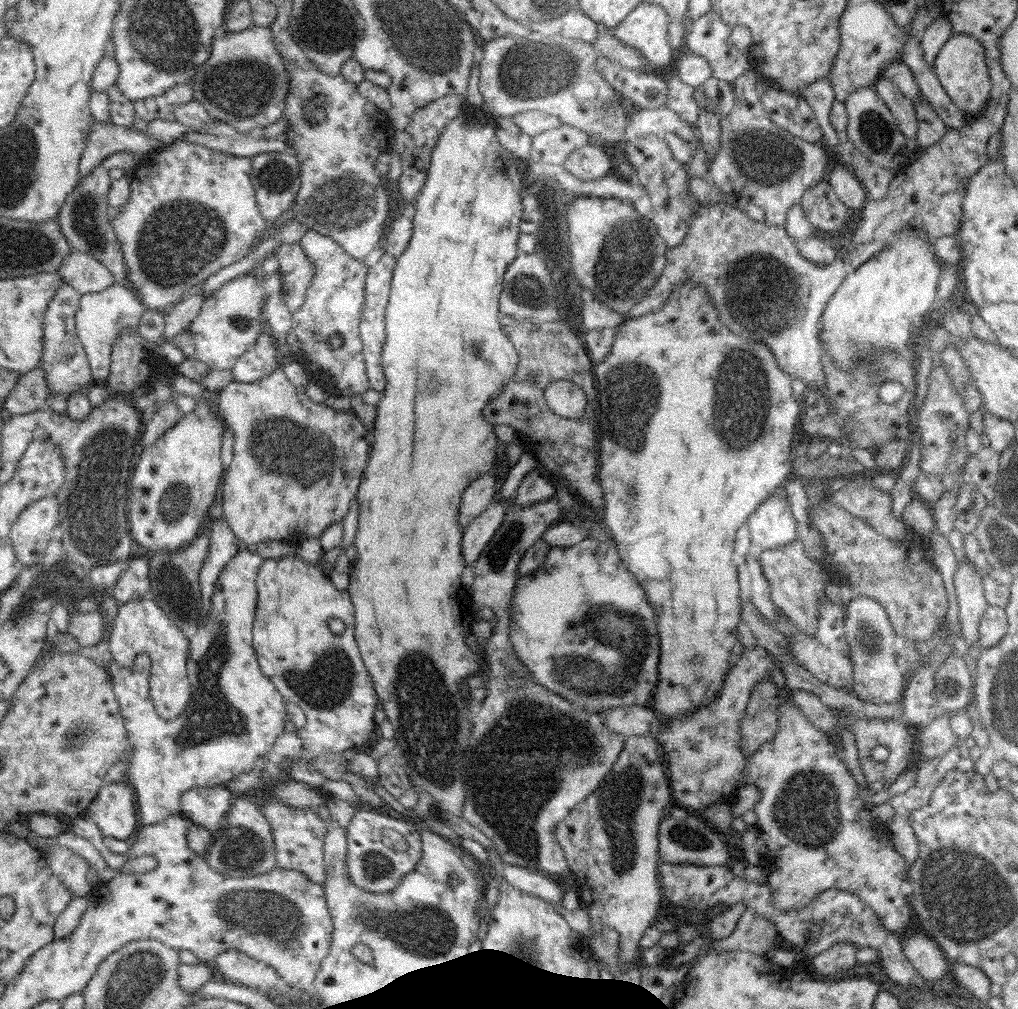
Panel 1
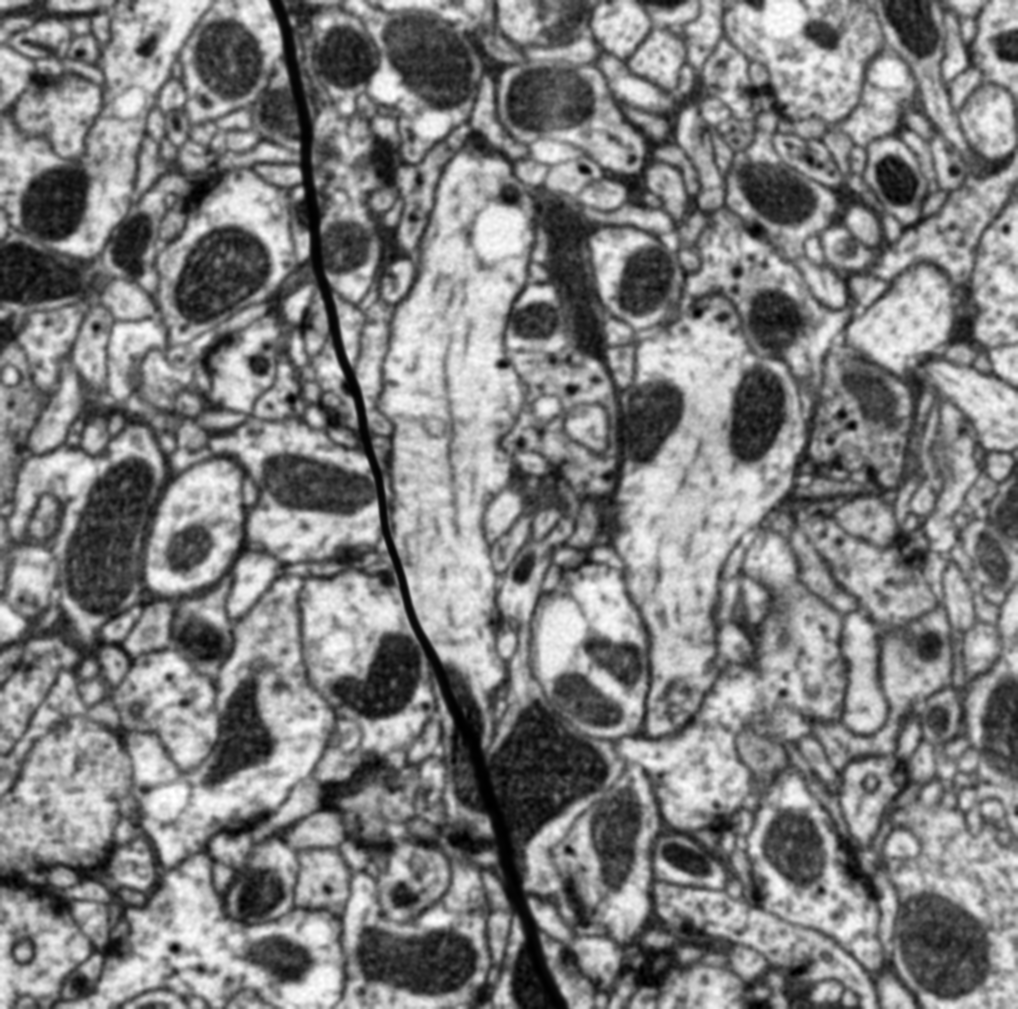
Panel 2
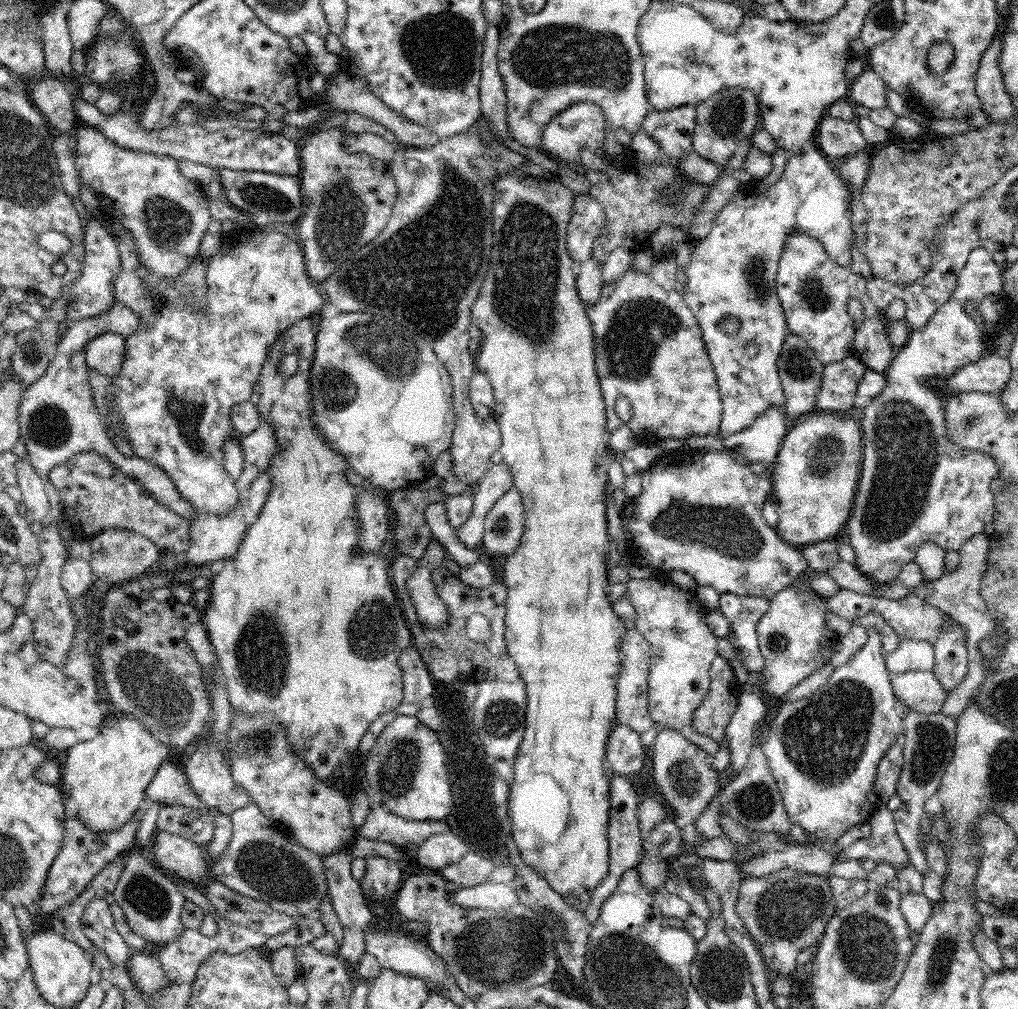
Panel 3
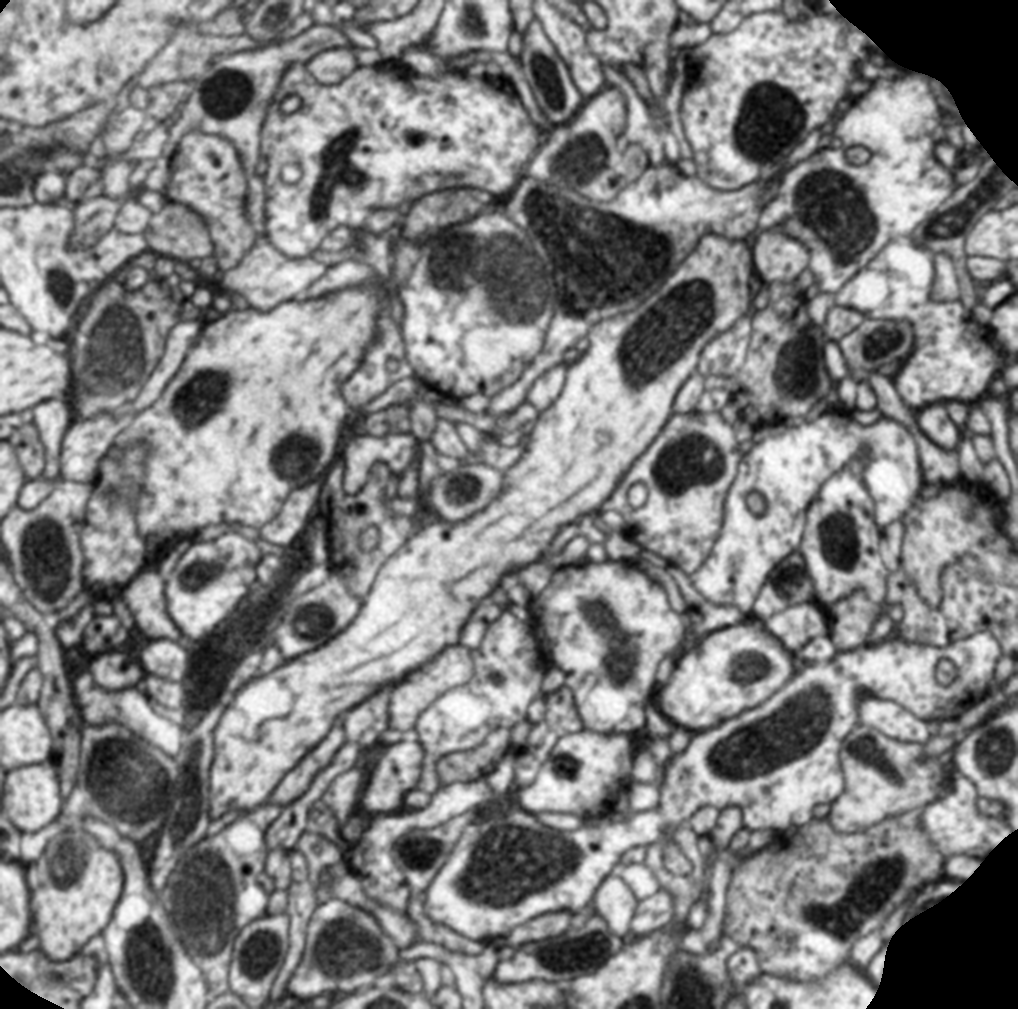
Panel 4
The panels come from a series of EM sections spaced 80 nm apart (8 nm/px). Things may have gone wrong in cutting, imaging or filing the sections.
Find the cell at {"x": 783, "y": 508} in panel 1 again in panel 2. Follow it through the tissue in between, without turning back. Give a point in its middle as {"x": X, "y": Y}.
{"x": 697, "y": 779}

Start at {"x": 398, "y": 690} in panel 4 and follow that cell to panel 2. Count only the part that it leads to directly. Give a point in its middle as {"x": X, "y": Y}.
{"x": 376, "y": 331}

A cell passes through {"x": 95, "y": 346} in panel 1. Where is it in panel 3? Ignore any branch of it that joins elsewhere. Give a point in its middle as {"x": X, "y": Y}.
{"x": 916, "y": 655}

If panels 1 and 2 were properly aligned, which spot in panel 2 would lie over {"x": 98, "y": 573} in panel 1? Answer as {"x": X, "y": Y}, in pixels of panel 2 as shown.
{"x": 102, "y": 627}

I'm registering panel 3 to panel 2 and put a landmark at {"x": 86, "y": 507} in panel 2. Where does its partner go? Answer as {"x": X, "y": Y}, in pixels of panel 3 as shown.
{"x": 924, "y": 491}

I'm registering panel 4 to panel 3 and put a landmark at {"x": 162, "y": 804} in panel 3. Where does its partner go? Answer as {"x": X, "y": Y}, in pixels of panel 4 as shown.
{"x": 34, "y": 424}

